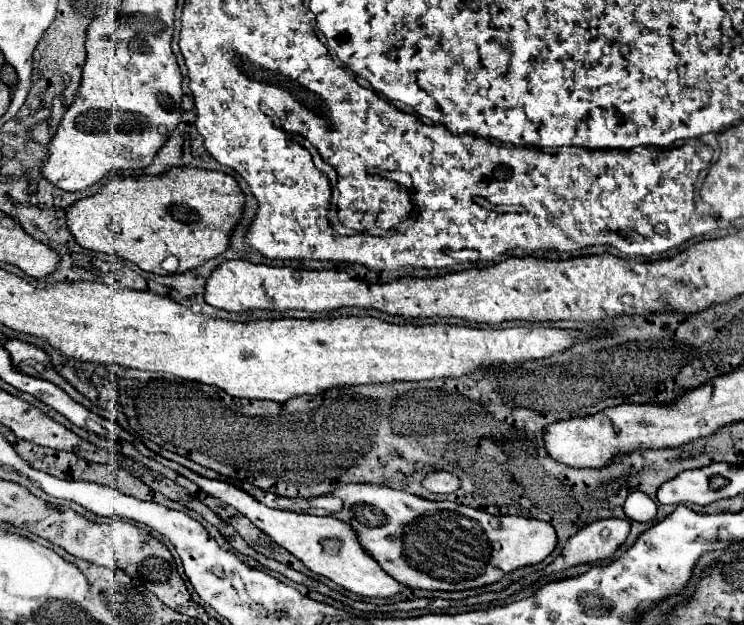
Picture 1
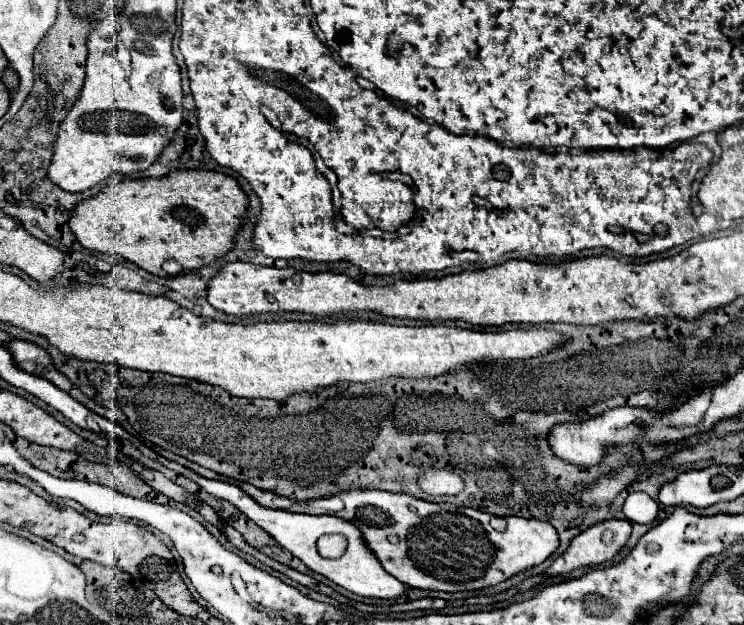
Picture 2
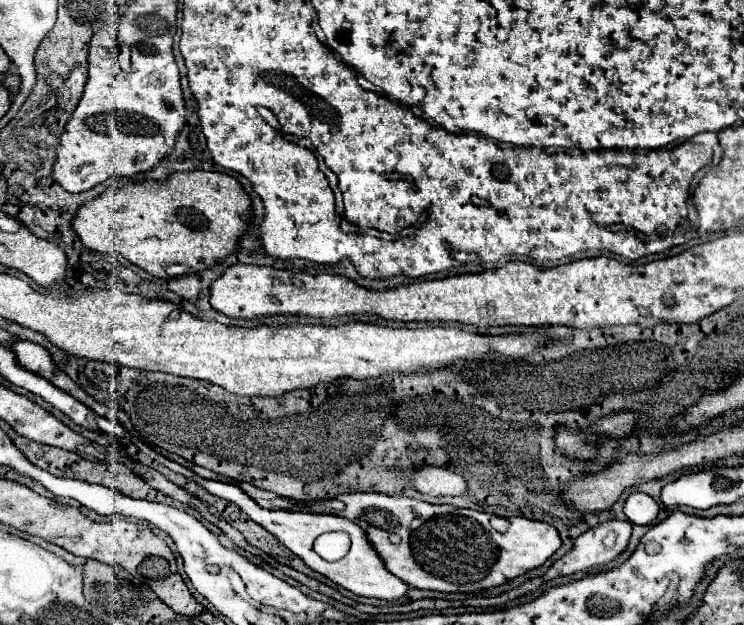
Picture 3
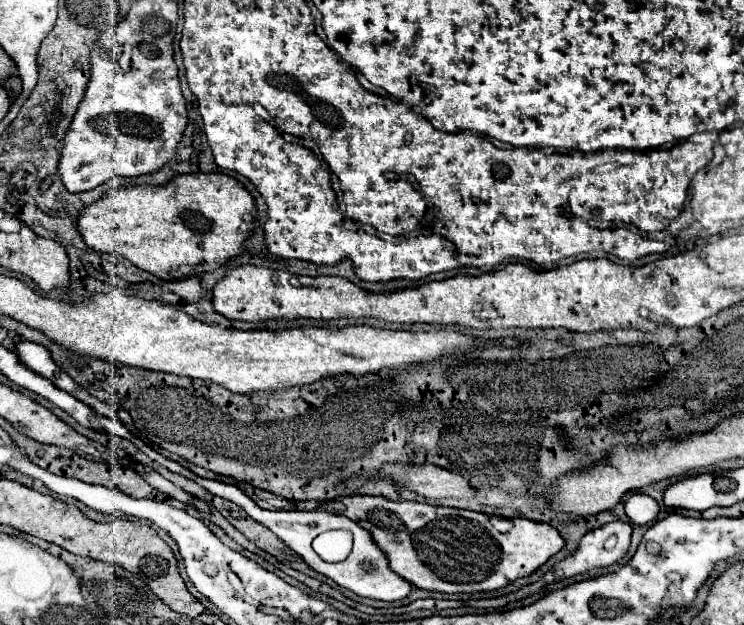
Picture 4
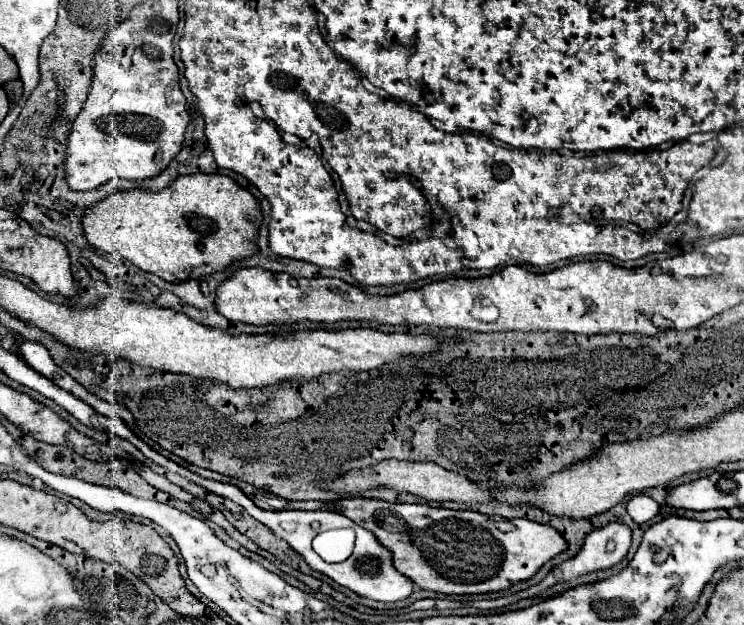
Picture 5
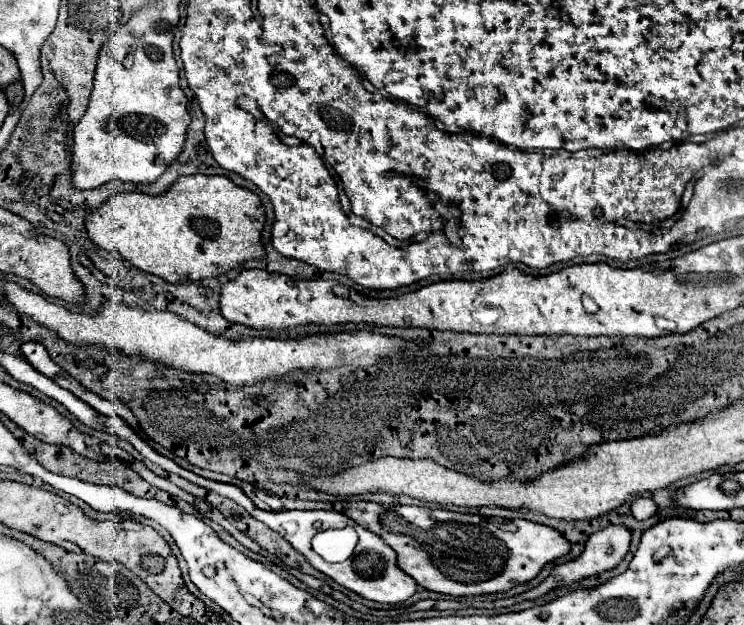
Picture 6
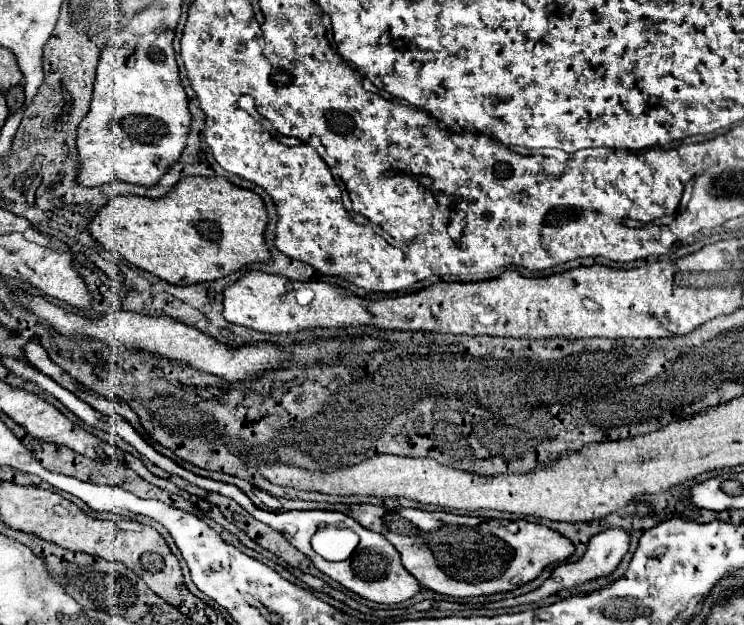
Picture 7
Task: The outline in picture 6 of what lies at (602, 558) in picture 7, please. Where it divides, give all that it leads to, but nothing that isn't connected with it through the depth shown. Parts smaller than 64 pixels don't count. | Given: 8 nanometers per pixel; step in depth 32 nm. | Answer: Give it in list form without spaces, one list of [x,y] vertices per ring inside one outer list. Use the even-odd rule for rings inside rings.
[[[608,526],[608,528],[596,532],[596,534],[592,534],[592,536],[588,538],[586,550],[582,552],[580,558],[556,566],[556,568],[550,572],[550,576],[548,576],[540,586],[536,586],[536,588],[532,588],[532,590],[528,590],[528,592],[524,592],[524,594],[520,594],[520,596],[492,602],[492,604],[488,604],[488,606],[498,608],[498,606],[512,606],[512,604],[518,604],[518,602],[524,602],[524,600],[538,600],[538,598],[542,598],[544,594],[556,590],[558,586],[570,586],[570,584],[574,584],[574,582],[578,582],[578,580],[582,580],[582,578],[600,576],[602,572],[610,572],[610,570],[614,570],[614,568],[622,562],[622,558],[624,558],[626,552],[628,552],[628,546],[630,546],[630,532],[628,532],[624,526]]]

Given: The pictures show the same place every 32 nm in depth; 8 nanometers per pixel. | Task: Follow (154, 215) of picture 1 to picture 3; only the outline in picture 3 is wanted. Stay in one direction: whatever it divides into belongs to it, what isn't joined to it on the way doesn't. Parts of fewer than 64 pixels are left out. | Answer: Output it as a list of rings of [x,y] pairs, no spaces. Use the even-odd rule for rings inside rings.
[[[174,172],[170,180],[164,182],[142,182],[142,184],[122,184],[110,186],[102,196],[84,204],[72,228],[80,236],[82,244],[96,252],[116,252],[138,268],[150,272],[158,278],[168,278],[166,266],[184,264],[194,272],[212,268],[214,262],[222,262],[226,256],[238,252],[240,240],[252,220],[252,202],[240,182],[222,172]]]

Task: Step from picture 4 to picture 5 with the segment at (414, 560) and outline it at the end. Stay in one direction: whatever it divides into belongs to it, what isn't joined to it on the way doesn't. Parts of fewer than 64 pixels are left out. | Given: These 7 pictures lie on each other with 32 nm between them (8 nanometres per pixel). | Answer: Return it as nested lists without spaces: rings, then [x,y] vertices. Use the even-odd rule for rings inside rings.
[[[378,502],[376,510],[376,538],[392,550],[394,554],[394,566],[400,570],[404,576],[408,576],[416,586],[424,590],[434,590],[440,594],[488,594],[488,592],[500,592],[510,588],[514,582],[522,582],[532,578],[548,560],[554,556],[562,554],[568,546],[568,542],[560,536],[558,530],[546,526],[546,524],[536,524],[532,520],[518,518],[514,520],[516,530],[512,532],[500,532],[494,524],[484,514],[476,512],[464,512],[464,522],[462,516],[456,510],[448,508],[430,508],[426,504],[394,504],[392,510],[390,506]]]

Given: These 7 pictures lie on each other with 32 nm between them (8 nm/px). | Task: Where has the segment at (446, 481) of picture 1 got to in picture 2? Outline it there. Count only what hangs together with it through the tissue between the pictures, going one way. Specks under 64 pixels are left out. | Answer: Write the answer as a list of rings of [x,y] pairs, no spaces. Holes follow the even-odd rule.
[[[440,468],[422,472],[416,482],[418,482],[420,490],[424,490],[432,496],[458,494],[464,490],[464,480],[460,476],[456,476],[454,472],[448,472],[448,470],[440,470]]]

